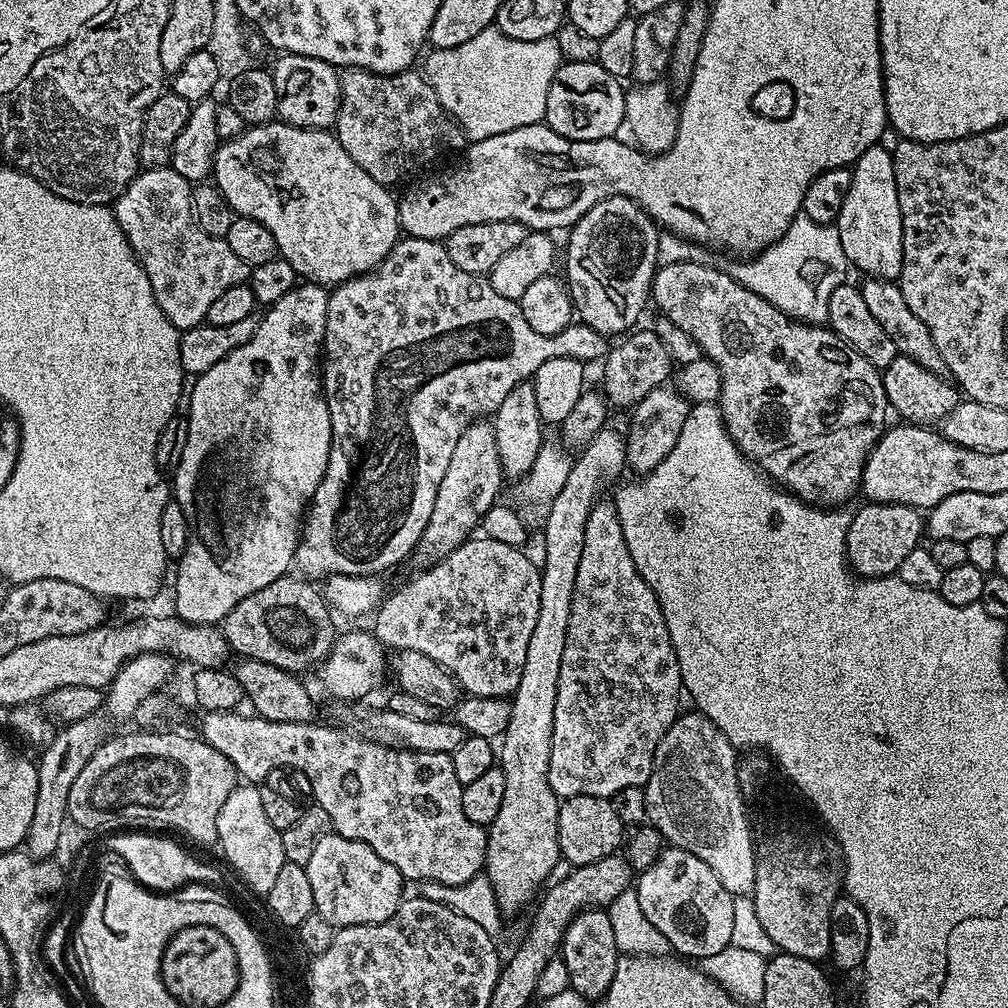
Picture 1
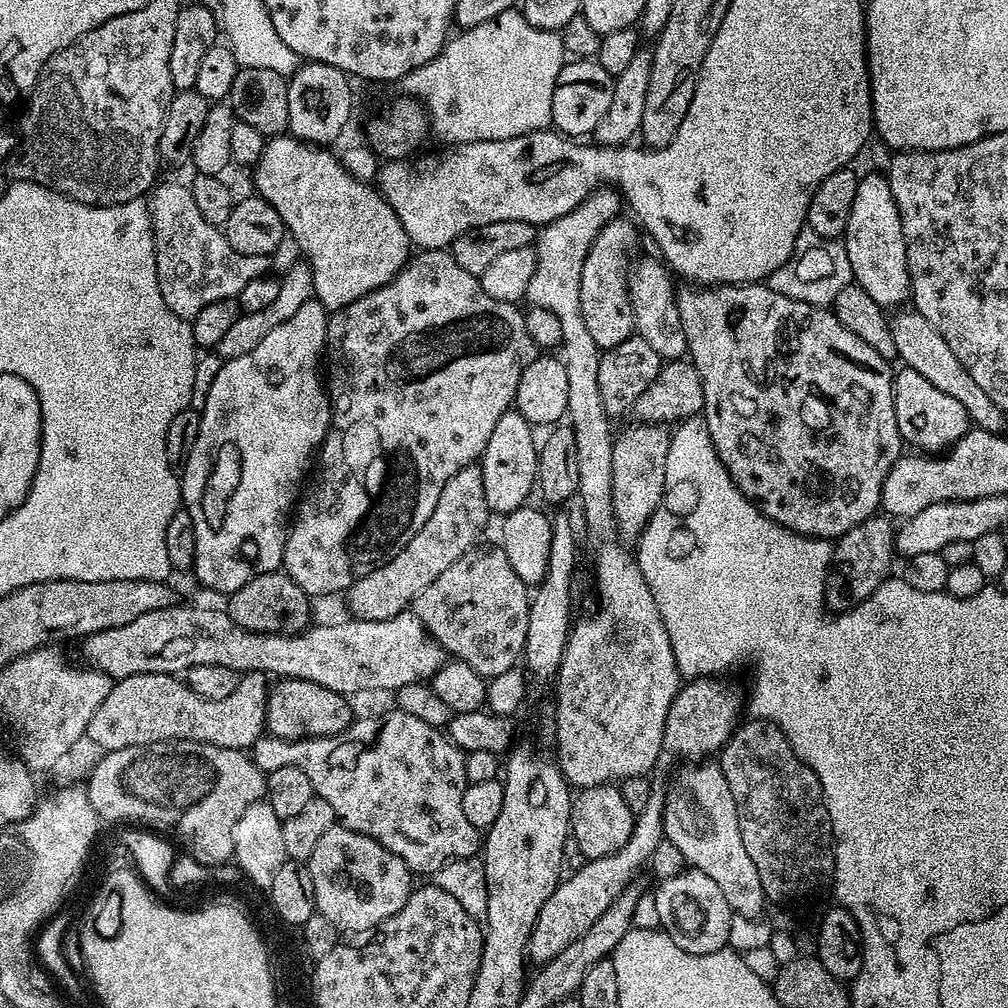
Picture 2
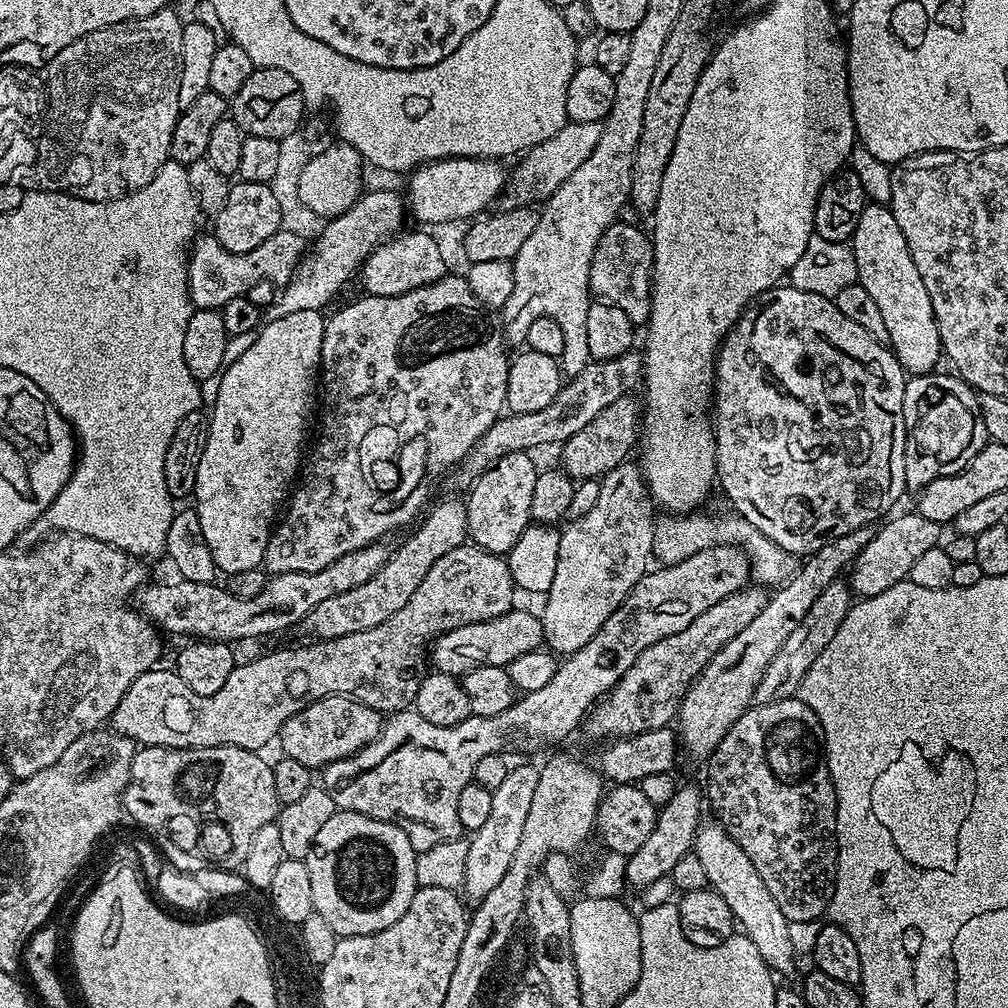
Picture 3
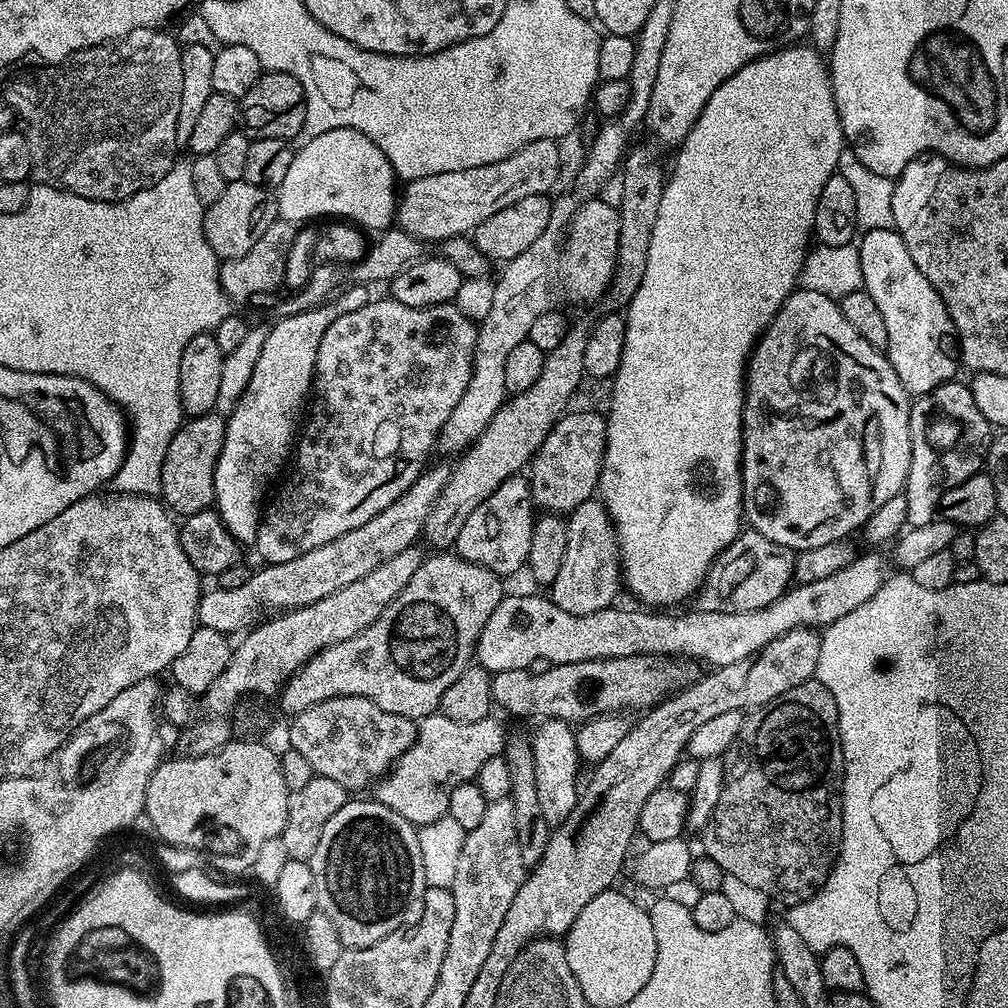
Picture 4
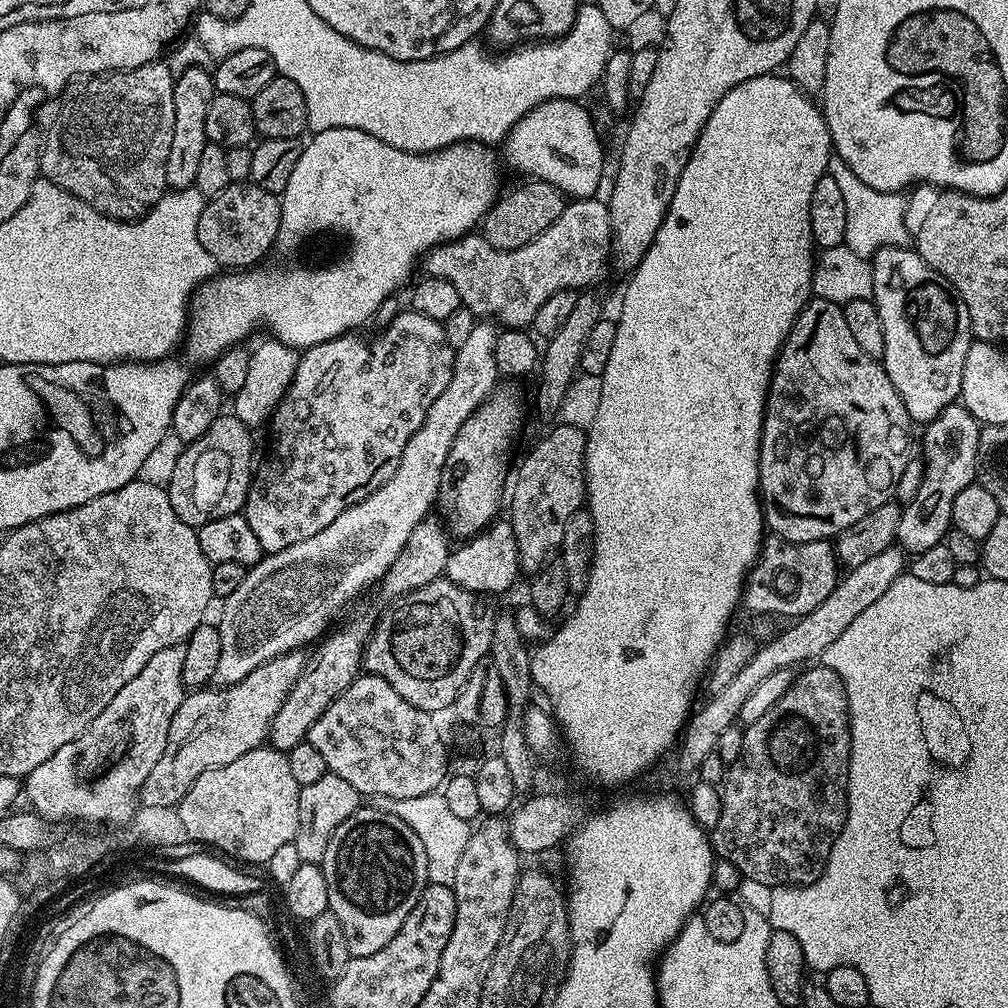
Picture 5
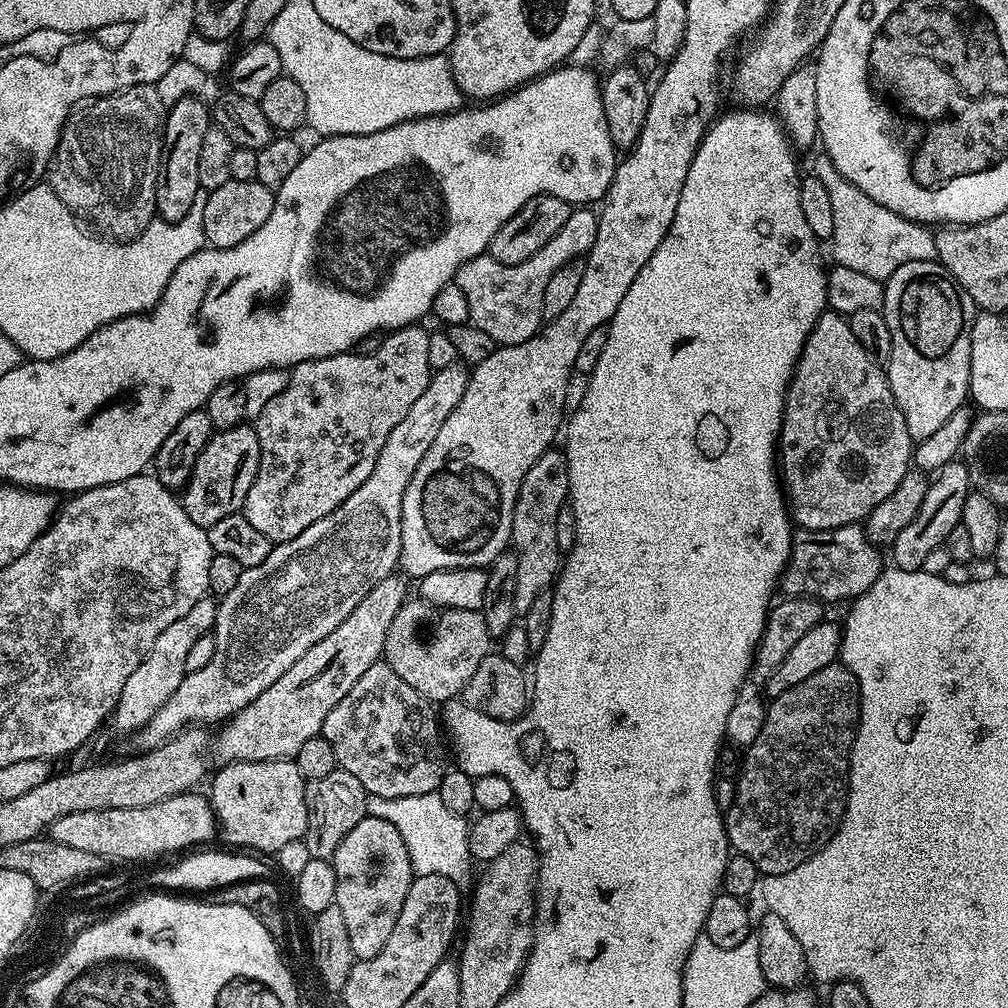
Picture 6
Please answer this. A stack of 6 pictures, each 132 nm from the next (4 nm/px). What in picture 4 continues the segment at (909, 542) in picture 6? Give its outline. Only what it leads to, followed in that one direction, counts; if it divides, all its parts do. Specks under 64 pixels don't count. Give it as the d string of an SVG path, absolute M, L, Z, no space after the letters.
M967 383L940 384L910 404L910 470L904 483L908 524L926 526L937 519L940 499L946 490L966 482L981 471L994 435L993 425L978 410Z

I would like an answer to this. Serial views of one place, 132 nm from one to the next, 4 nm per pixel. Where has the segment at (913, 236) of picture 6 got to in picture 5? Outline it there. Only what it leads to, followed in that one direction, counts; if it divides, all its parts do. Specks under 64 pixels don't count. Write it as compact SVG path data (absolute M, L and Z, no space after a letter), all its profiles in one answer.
M833 155L828 160L827 175L834 178L843 201L846 202L846 238L844 245L854 254L871 258L875 252L883 248L903 248L909 243L910 237L906 230L907 199L898 192L874 190L874 186L866 186L842 158Z

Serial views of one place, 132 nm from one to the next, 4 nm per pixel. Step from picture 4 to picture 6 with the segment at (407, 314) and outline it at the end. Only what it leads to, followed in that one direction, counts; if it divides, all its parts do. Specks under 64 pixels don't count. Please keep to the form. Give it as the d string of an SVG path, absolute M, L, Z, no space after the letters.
M408 324L385 335L373 352L363 356L360 350L339 352L326 358L307 360L289 371L289 384L280 394L266 403L254 420L258 434L258 474L246 502L242 515L250 526L266 534L273 545L285 544L290 538L298 538L306 526L314 526L318 518L326 518L333 512L370 474L374 474L374 462L390 438L390 430L406 418L410 406L418 402L422 390L432 380L434 369L428 357L429 329L420 324Z

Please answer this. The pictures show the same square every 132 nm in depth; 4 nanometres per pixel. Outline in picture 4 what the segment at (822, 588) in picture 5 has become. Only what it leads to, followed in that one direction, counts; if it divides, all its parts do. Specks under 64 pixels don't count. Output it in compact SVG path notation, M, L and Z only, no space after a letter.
M741 531L736 541L716 559L704 576L700 591L694 597L695 607L701 612L745 612L762 610L793 587L796 575L796 553L778 542L770 542L762 534Z

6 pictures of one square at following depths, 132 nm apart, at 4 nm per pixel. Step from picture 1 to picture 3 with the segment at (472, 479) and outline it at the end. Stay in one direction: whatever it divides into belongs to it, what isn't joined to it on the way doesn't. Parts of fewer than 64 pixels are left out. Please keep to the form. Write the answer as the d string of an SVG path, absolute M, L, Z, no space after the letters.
M460 499L440 500L434 504L419 521L420 529L417 532L409 531L407 533L409 536L397 548L391 549L387 562L382 566L382 570L378 570L378 574L374 574L374 578L362 582L362 586L354 586L354 590L346 590L346 594L334 594L334 598L326 598L326 602L310 610L310 614L302 622L302 628L312 635L309 637L333 640L342 638L346 634L370 630L374 626L382 626L382 622L386 622L390 614L398 614L398 610L402 610L402 606L410 602L414 590L418 590L422 578L426 578L430 566L434 566L434 562L442 558L442 554L450 554L450 550L466 543L467 503Z

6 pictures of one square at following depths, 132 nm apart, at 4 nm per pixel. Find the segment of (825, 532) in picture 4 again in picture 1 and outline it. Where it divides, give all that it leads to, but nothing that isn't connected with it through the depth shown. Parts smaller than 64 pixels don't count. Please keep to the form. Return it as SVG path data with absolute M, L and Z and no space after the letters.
M683 260L673 264L661 264L656 269L656 276L652 279L652 291L650 300L653 305L657 304L661 308L663 319L674 322L678 330L690 334L694 342L700 347L701 353L707 359L713 360L722 374L722 390L718 407L720 417L724 420L724 429L730 434L730 438L738 446L738 450L748 460L751 460L773 484L781 487L786 492L804 500L808 504L814 504L818 508L825 510L836 510L851 498L855 492L861 491L864 482L864 467L868 461L868 456L874 450L874 446L879 442L881 436L886 431L884 419L890 416L890 405L886 398L884 389L884 378L881 369L874 367L858 350L854 350L841 336L832 331L827 326L819 324L806 324L802 320L794 320L787 316L782 310L778 310L766 298L754 294L754 290L746 290L730 275L723 267L711 268L708 264L700 264L696 260Z

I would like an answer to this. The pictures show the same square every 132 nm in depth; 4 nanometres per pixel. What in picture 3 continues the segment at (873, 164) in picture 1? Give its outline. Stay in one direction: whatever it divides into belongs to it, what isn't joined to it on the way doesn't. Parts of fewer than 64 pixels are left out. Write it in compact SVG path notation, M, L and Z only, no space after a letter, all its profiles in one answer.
M869 203L858 218L850 247L856 263L858 283L878 302L878 310L886 322L890 333L888 344L896 354L896 359L908 374L927 374L942 360L938 322L934 318L934 306L930 306L930 296L926 294L926 285L910 258L910 246L902 238L902 226L894 222L891 207Z

